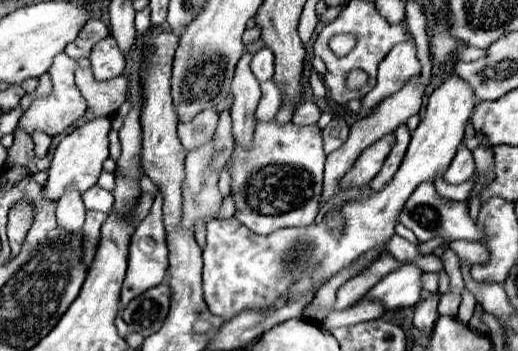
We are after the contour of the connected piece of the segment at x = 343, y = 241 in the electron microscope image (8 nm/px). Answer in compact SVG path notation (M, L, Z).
M451 75L435 89L393 179L381 191L347 201L341 207L343 231L329 229L327 219L323 219L307 227L287 227L271 235L255 235L239 225L235 217L211 219L207 223L207 243L203 249L203 299L209 311L223 321L231 321L245 309L275 309L327 283L335 273L353 265L367 251L377 249L379 255L387 253L385 245L395 235L395 225L399 223L399 213L407 197L423 181L435 181L447 171L463 141L463 129L473 107L475 95L461 77Z

